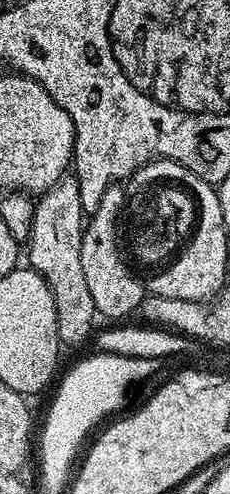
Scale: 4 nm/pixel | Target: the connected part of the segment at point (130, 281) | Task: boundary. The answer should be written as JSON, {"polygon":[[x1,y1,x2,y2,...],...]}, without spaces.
{"polygon":[[121,186,108,188,104,197,100,197,96,213,85,220,80,241,80,261,84,264,84,278,92,293,94,310,101,318,103,315,106,321,122,321,125,315,133,311,135,314,141,308,144,298,139,276,128,266,124,255,118,252,118,214,123,214,126,196]]}

